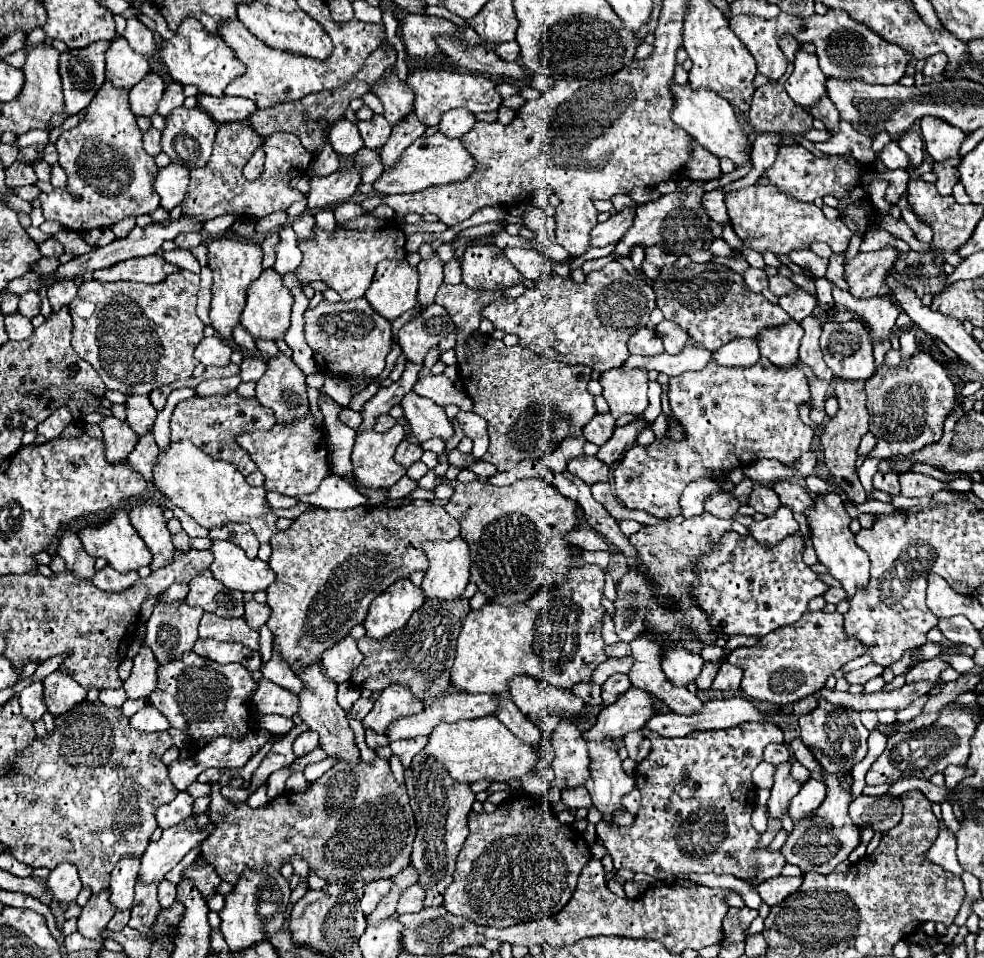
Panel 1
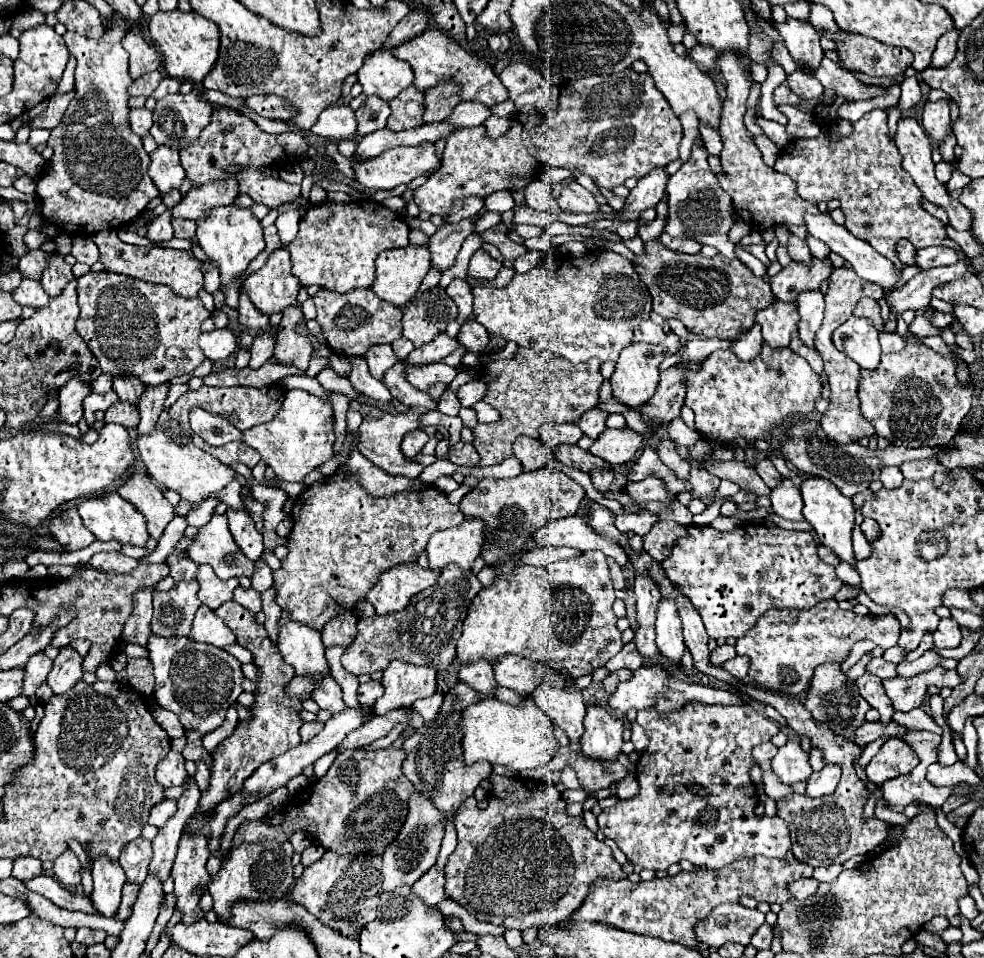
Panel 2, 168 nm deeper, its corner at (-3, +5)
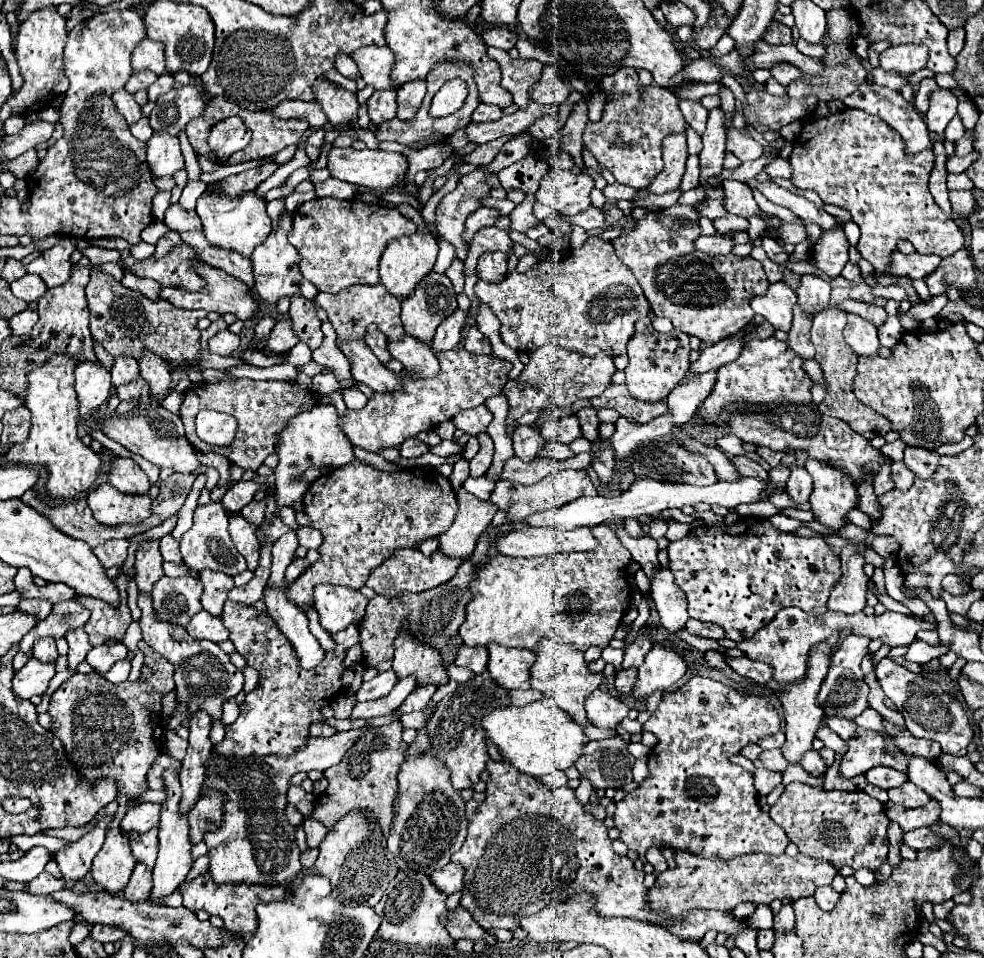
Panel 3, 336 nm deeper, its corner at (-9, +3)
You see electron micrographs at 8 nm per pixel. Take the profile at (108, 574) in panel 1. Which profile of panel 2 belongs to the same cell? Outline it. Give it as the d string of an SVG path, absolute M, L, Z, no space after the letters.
M99 552L89 560L89 564L101 572L115 572L115 574L127 574L139 566L137 560L127 558L121 552Z

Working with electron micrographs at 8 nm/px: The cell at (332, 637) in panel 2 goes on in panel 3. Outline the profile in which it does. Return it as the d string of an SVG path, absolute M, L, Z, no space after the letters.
M319 584L315 588L315 610L319 612L321 626L333 636L345 630L349 624L363 620L367 598L359 590L345 586Z

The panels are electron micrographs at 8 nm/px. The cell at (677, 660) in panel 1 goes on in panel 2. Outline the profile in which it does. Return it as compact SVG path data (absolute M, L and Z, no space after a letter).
M663 596L657 606L657 620L655 620L655 632L657 632L657 648L663 656L667 656L671 662L679 662L685 652L685 642L681 636L681 618L677 618L677 604Z

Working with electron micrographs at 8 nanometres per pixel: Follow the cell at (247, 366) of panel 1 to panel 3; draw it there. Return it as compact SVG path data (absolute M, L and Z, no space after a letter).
M279 320L271 334L267 336L267 346L261 350L263 354L283 354L287 350L291 350L299 340L295 338L293 330L291 330L291 322L289 320Z

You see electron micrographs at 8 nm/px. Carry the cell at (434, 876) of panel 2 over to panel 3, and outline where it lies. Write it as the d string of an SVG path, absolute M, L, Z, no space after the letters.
M447 864L445 868L441 870L435 870L431 874L431 882L437 890L441 890L443 894L453 894L453 892L459 892L463 888L463 868L459 864Z

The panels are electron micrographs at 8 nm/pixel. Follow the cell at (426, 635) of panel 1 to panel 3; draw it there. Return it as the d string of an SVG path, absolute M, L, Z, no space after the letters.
M485 530L479 540L477 540L477 548L475 554L467 560L463 560L463 564L459 566L455 578L451 578L449 582L431 588L427 592L419 592L419 594L401 594L399 598L383 598L383 596L375 596L373 600L369 600L367 606L367 614L363 618L363 622L359 622L359 632L361 632L361 650L363 650L363 662L365 666L377 666L385 660L393 660L393 642L397 638L397 634L401 630L409 630L419 642L435 648L435 650L443 650L449 646L451 638L455 638L459 634L459 626L465 622L467 614L465 608L471 602L471 582L477 580L477 570L479 566L483 566L485 562L489 562L489 548L493 544L493 538L497 536L497 530Z

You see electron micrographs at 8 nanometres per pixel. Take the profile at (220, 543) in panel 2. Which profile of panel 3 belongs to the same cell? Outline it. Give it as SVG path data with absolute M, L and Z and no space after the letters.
M209 502L209 506L197 506L195 510L195 518L193 518L193 526L191 530L187 530L181 538L181 556L185 560L185 564L197 572L209 568L215 572L223 572L229 576L237 576L241 572L247 570L247 562L245 558L235 550L229 530L227 530L227 512L221 506L221 502Z

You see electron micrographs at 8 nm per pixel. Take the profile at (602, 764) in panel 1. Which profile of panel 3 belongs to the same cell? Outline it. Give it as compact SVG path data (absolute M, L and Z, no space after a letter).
M595 690L587 698L585 710L587 710L587 718L593 726L611 730L611 732L615 732L615 736L617 736L617 724L629 714L629 708L619 698L611 696L609 692L601 692L601 690Z

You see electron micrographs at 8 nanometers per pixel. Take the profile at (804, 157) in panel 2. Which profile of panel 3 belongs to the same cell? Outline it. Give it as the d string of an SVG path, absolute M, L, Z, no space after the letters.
M845 108L837 114L817 118L808 114L805 126L795 138L793 154L789 156L793 174L791 182L797 188L813 190L825 204L835 204L851 212L853 222L861 228L857 250L873 264L875 272L885 278L895 278L907 290L911 306L921 304L909 276L889 272L893 252L899 240L908 240L921 254L937 254L942 258L955 254L963 246L963 232L935 204L927 182L933 170L933 150L921 154L903 154L903 140L881 118L865 110Z

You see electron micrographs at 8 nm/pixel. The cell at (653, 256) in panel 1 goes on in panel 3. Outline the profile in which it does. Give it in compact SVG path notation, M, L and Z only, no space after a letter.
M699 236L695 242L695 248L709 254L709 256L719 256L719 254L729 254L733 248L733 240L727 236Z

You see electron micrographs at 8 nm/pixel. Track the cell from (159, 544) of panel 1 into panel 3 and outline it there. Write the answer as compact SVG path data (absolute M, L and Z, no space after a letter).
M115 458L109 474L109 484L123 494L147 494L149 478L131 458Z

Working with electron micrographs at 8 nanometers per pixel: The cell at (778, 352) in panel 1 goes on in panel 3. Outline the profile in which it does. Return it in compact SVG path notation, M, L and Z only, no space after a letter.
M775 282L769 286L767 294L755 296L751 300L751 308L755 314L761 314L773 328L789 332L793 306L797 304L795 292L789 288L787 282Z

